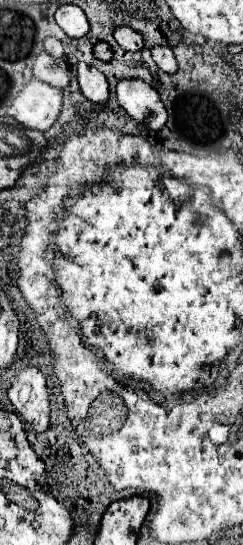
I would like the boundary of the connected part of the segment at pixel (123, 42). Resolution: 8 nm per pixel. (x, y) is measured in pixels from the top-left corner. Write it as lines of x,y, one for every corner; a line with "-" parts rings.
115,28
113,30
113,36
117,40
117,44
123,48
123,50
129,50
129,52
139,52
143,48
143,38
139,32
133,32
133,28

